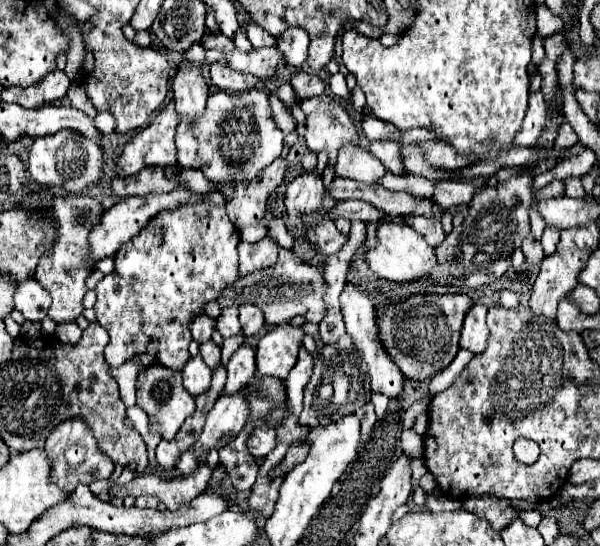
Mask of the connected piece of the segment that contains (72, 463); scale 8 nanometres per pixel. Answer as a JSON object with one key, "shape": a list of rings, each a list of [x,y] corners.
{"shape":[[[68,419],[60,423],[56,429],[52,429],[52,433],[46,437],[44,451],[48,453],[48,461],[52,465],[50,481],[66,493],[72,493],[78,483],[90,485],[96,479],[110,479],[114,471],[112,461],[96,449],[96,439],[82,419]]]}

